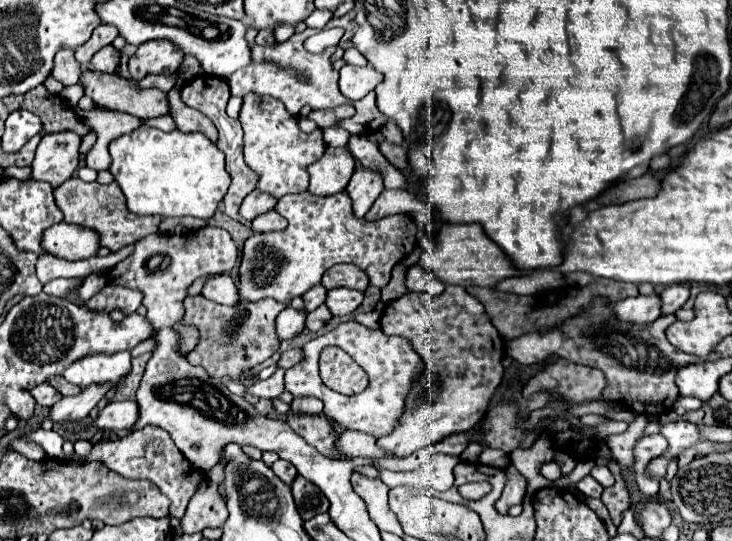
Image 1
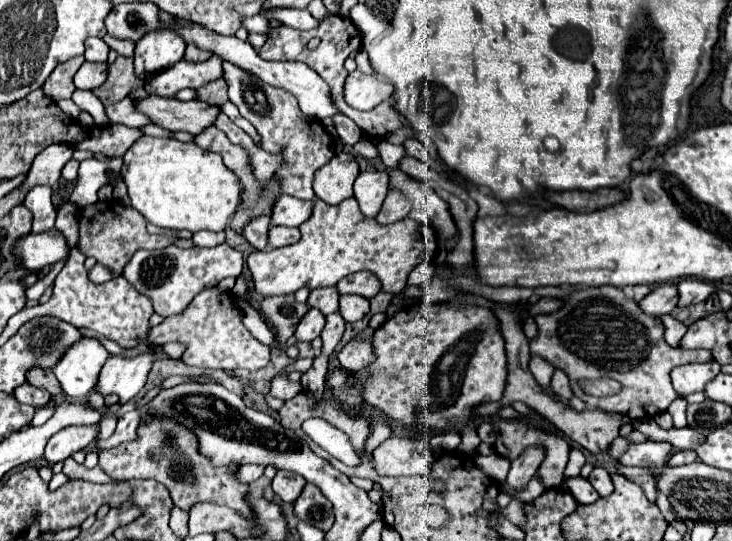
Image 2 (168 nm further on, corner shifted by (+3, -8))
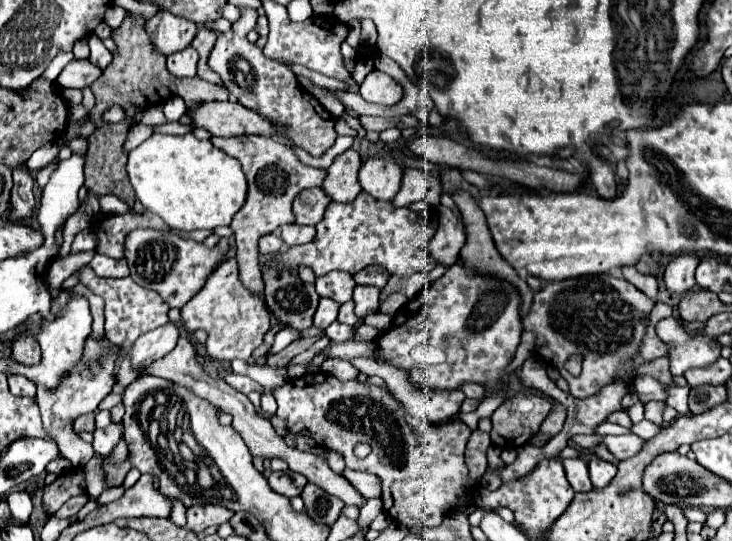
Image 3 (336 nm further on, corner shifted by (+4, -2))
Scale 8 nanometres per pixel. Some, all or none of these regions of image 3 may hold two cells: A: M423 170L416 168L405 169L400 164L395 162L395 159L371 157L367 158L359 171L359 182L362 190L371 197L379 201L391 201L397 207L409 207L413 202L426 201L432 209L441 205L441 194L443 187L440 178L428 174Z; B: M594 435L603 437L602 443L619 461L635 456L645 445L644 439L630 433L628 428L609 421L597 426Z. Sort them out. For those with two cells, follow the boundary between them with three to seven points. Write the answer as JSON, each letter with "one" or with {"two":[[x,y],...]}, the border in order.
{"A":{"two":[[404,168],[402,170],[403,174],[399,190],[390,200]]},"B":{"two":[[631,433],[616,434],[602,436]]}}

